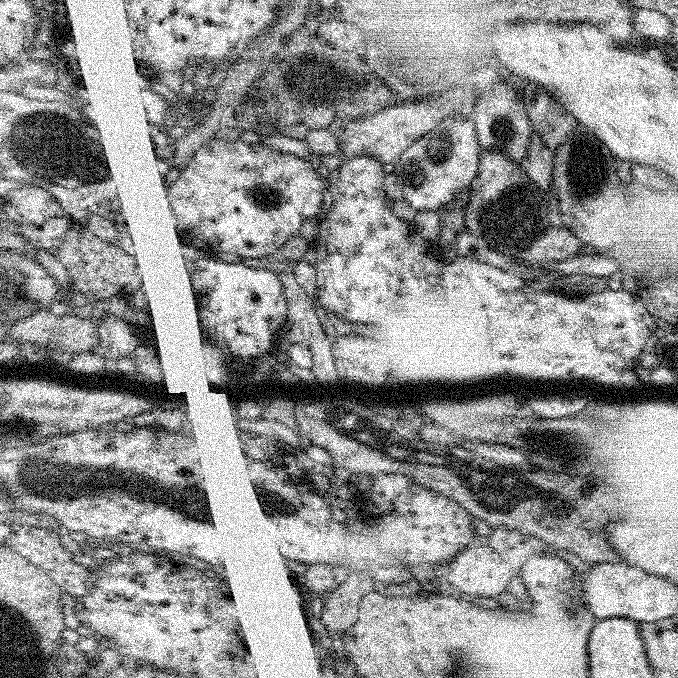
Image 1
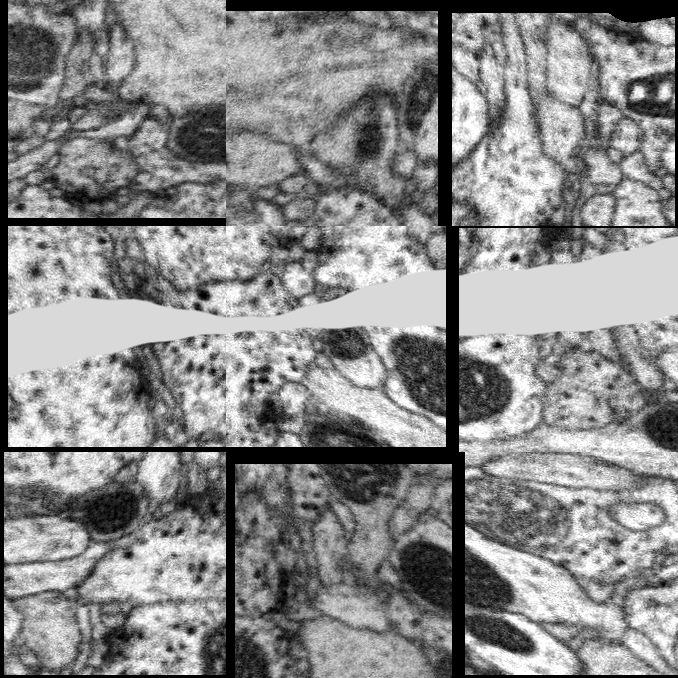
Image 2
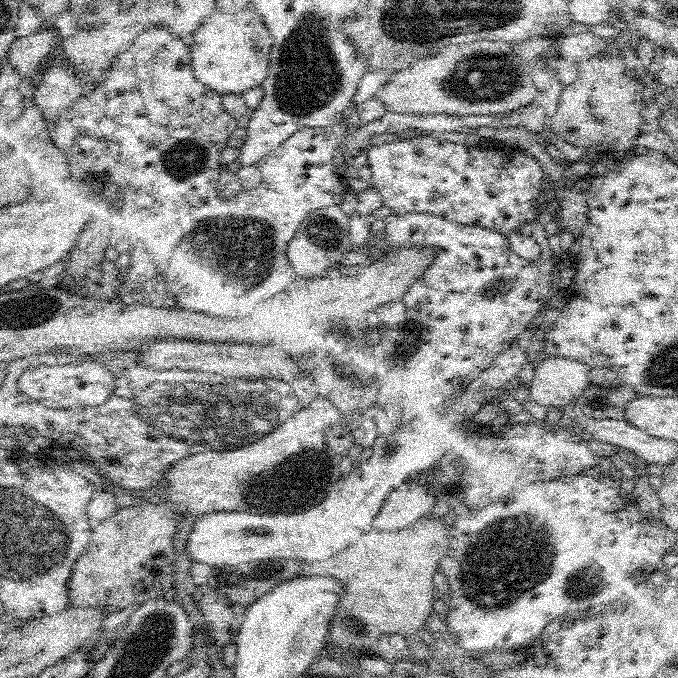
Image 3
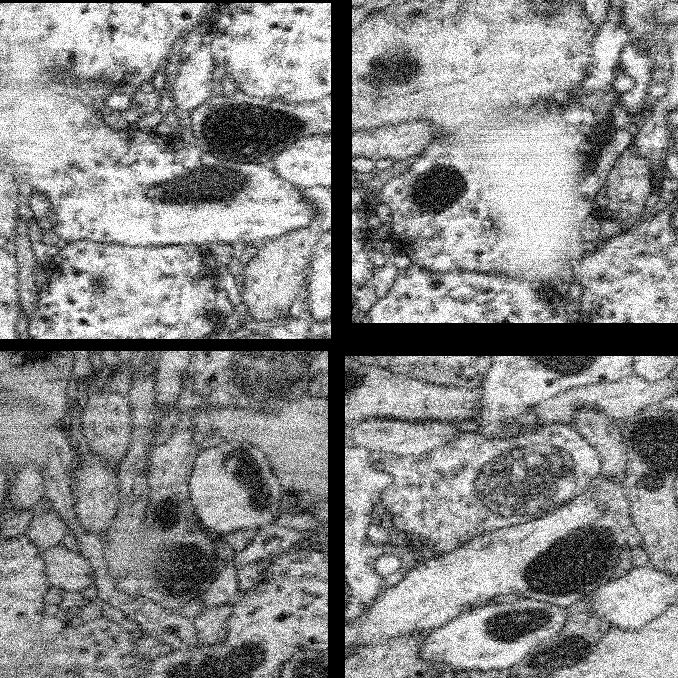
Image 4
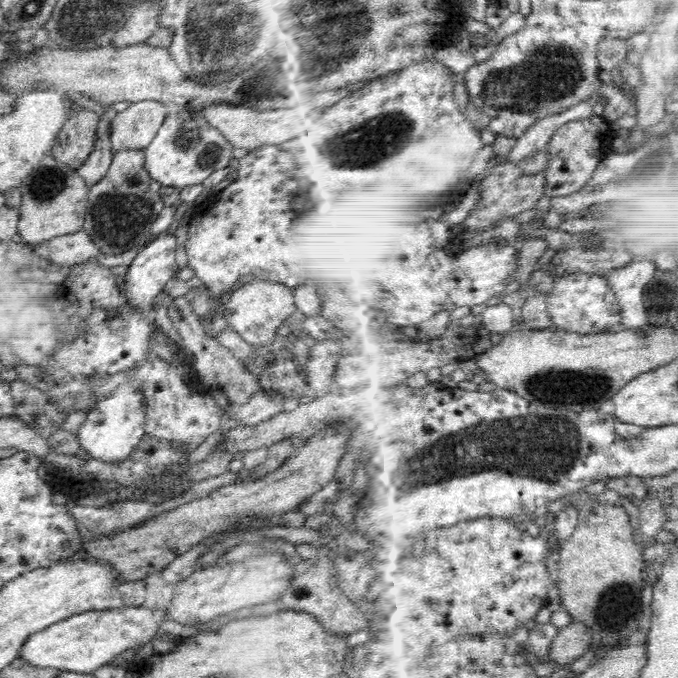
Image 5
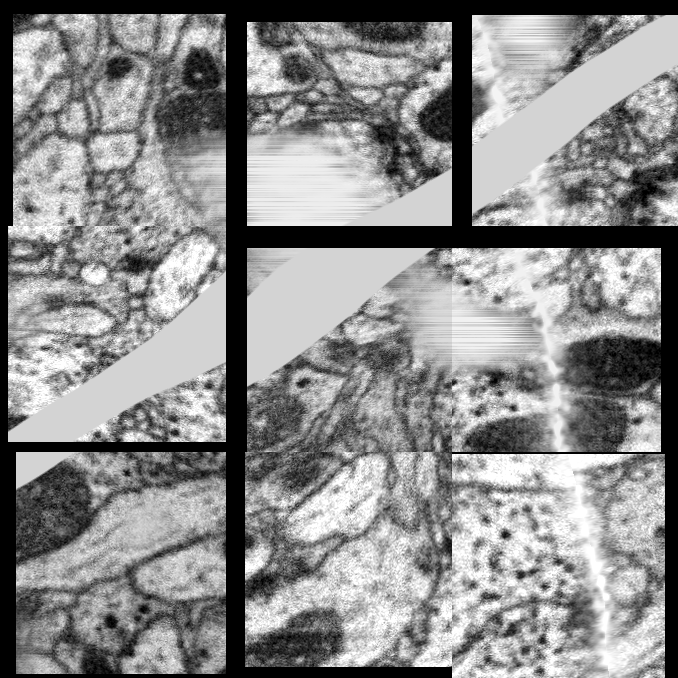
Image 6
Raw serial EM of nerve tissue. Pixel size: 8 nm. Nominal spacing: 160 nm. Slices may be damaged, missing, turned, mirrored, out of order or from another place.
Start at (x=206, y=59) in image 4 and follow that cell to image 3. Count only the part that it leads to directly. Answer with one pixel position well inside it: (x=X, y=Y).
(x=560, y=383)

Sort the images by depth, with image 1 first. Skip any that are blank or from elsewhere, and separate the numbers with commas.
1, 5, 6, 4, 2, 3

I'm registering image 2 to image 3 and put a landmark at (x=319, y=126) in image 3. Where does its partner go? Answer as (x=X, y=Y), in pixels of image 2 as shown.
(x=345, y=190)

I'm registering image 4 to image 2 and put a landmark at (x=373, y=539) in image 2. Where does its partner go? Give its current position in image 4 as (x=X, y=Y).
(x=653, y=512)

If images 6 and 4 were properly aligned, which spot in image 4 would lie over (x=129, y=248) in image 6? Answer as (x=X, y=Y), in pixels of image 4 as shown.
(x=448, y=367)

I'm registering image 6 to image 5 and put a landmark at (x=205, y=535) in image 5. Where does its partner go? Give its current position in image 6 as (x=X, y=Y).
(x=298, y=466)

